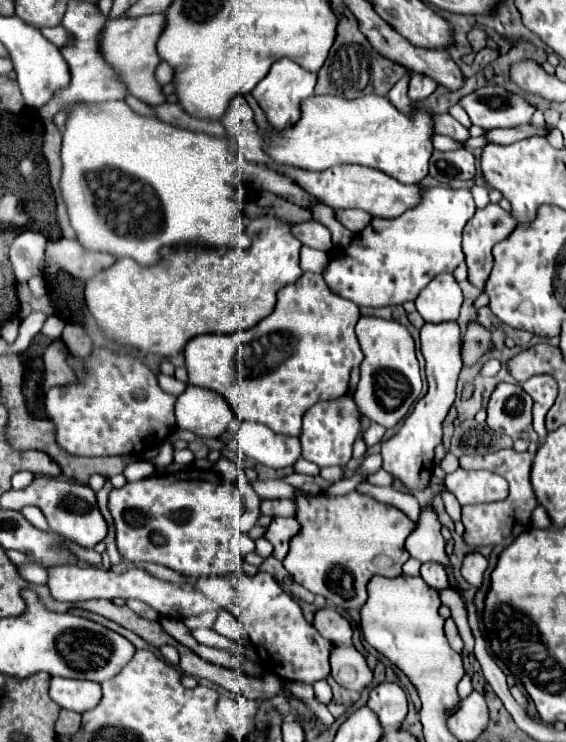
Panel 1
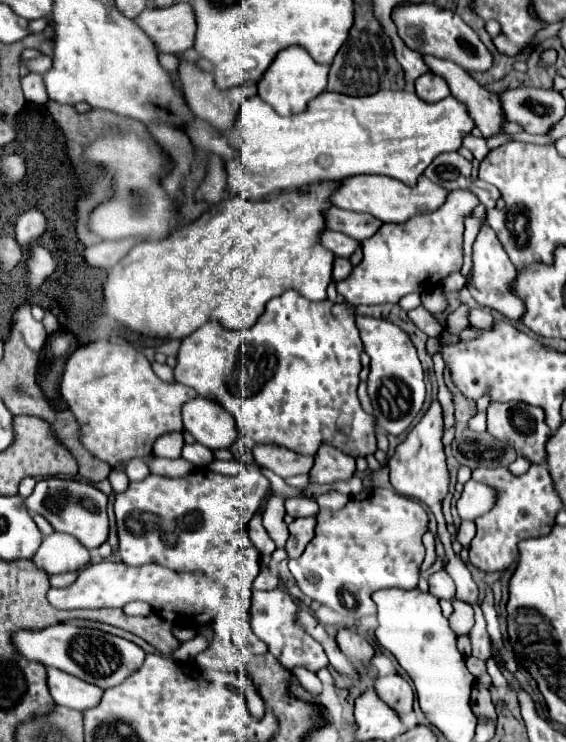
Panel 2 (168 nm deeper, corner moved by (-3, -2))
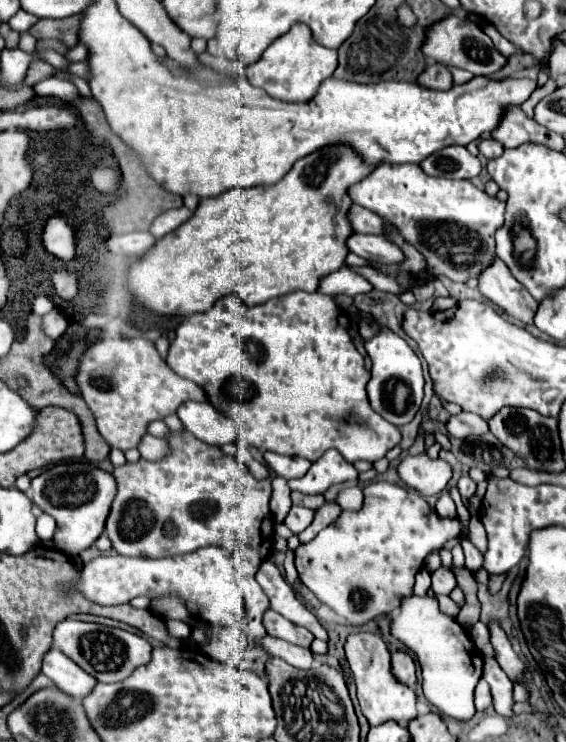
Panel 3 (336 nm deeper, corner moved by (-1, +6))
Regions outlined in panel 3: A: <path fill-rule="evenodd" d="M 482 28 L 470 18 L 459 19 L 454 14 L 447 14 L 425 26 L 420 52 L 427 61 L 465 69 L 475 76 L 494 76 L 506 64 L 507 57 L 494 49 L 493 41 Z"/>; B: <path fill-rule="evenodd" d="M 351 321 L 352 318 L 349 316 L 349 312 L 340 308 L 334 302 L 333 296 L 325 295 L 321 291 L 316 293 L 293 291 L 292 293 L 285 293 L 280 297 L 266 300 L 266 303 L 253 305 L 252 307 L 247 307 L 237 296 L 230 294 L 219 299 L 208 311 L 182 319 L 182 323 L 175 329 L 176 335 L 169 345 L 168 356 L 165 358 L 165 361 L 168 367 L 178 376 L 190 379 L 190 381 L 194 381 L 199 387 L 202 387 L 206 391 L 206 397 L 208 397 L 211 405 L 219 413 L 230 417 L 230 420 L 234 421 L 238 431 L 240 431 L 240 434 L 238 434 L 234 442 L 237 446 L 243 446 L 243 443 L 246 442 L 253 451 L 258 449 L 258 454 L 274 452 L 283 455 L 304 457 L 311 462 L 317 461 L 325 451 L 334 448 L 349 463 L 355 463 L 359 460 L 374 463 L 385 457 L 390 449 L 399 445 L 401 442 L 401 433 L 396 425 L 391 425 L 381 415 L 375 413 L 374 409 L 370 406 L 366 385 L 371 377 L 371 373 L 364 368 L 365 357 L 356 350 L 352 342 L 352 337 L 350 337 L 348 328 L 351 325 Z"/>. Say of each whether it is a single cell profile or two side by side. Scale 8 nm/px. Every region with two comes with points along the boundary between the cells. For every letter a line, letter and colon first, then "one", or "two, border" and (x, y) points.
A: one
B: one

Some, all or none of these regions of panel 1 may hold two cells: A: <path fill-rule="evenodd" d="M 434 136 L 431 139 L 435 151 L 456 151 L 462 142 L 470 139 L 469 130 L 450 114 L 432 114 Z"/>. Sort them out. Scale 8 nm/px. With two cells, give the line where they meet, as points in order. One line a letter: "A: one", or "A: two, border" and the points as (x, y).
A: two, border (434, 134), (436, 132), (446, 134), (461, 142)

